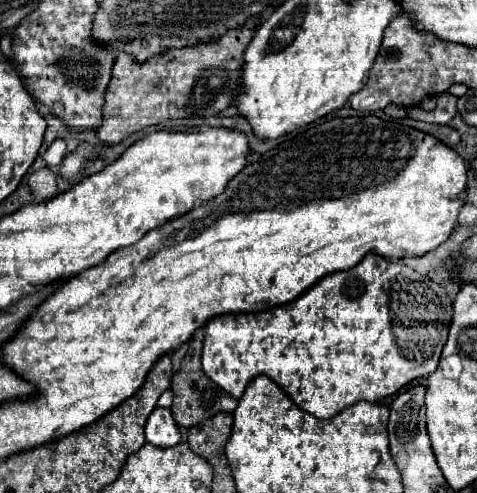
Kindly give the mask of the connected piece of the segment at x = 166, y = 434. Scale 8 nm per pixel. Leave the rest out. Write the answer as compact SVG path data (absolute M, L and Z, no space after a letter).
M155 408L145 424L145 438L153 446L175 446L181 440L179 428L171 416L169 408Z

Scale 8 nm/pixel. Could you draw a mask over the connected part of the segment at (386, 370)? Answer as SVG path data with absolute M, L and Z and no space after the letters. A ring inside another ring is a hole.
M369 254L355 268L321 278L289 304L261 314L221 314L211 318L205 326L203 370L235 398L241 398L245 386L255 376L265 374L279 384L301 410L325 420L359 400L379 402L411 380L431 374L447 342L453 314L449 310L453 310L453 302L443 286L401 262ZM417 314L423 314L423 318L417 320Z

